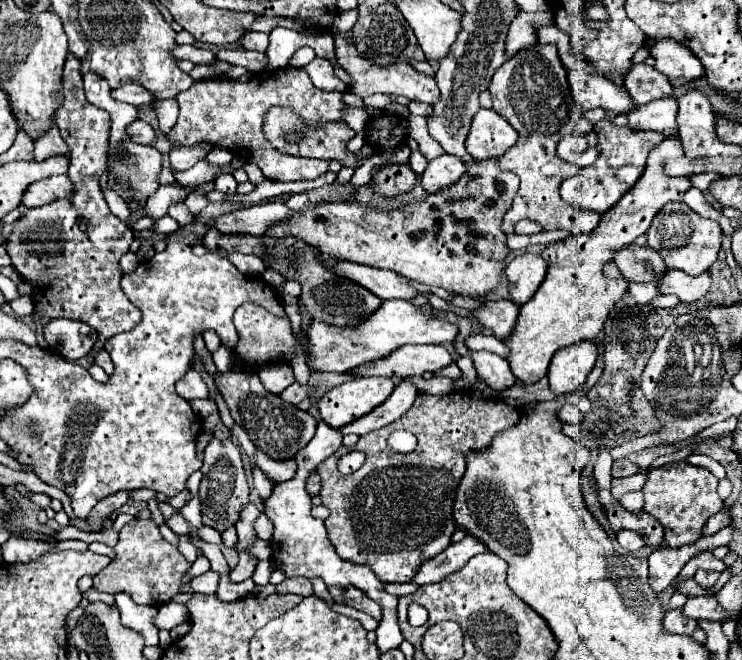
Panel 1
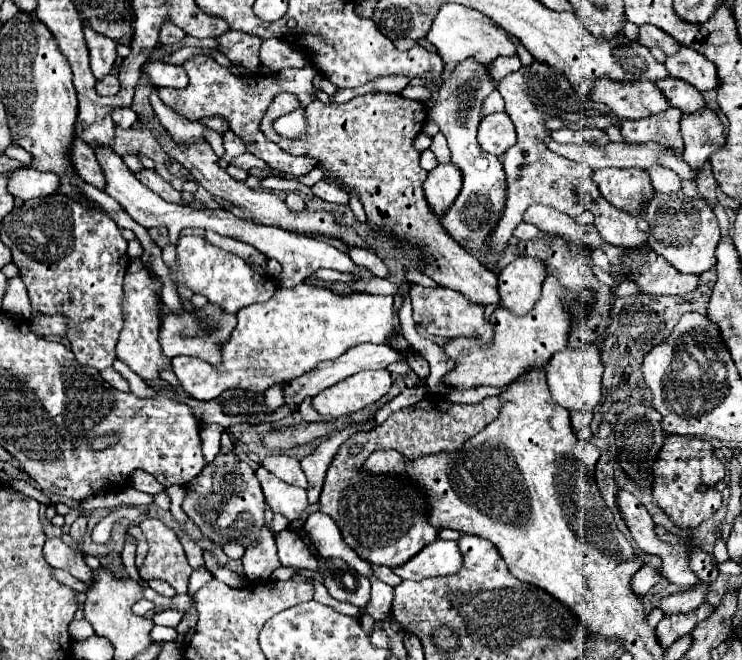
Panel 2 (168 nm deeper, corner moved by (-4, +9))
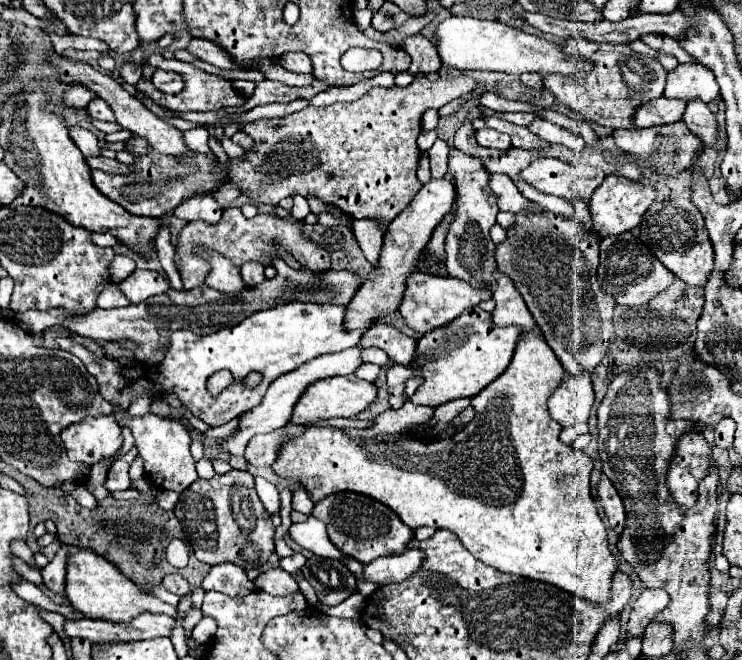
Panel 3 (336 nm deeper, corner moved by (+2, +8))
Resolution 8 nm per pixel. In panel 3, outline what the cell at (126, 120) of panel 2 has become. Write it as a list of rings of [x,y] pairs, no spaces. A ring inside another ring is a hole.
[[[93,99],[93,103],[87,105],[87,113],[89,113],[93,119],[107,121],[107,123],[115,123],[115,113],[111,111],[111,107],[109,107],[103,99]]]

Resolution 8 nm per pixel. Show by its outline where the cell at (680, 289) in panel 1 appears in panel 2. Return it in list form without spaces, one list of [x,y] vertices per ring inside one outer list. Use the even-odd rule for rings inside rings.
[[[639,244],[635,248],[627,248],[625,250],[625,260],[621,266],[609,266],[609,274],[611,276],[619,276],[621,280],[633,280],[639,288],[641,294],[655,294],[655,296],[667,296],[667,294],[687,294],[691,290],[695,290],[699,276],[693,274],[681,274],[679,270],[675,270],[665,258],[661,258],[659,254],[655,254],[649,244]]]

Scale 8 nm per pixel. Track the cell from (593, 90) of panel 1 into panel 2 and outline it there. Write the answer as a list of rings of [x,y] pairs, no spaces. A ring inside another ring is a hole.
[[[599,78],[593,84],[593,102],[601,102],[609,106],[613,114],[623,120],[639,120],[651,114],[661,114],[671,108],[663,92],[653,86],[653,82],[613,82],[607,78]]]

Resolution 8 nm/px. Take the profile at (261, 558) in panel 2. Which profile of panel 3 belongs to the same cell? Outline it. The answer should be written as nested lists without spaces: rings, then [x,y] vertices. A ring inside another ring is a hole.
[[[273,567],[273,569],[263,571],[253,583],[255,583],[255,589],[267,591],[271,595],[289,595],[299,589],[297,583],[293,581],[293,577],[287,571],[283,571],[281,567]]]

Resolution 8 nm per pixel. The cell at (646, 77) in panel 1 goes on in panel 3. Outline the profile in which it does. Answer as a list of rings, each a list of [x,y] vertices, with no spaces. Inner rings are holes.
[[[701,99],[687,101],[683,123],[689,127],[689,131],[699,135],[703,145],[711,145],[715,141],[715,135],[717,135],[715,115],[709,111],[709,107]]]

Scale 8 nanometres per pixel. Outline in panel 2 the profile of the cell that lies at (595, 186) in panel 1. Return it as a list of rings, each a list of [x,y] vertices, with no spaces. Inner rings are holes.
[[[603,168],[595,170],[593,180],[609,204],[633,216],[639,216],[655,196],[649,174],[641,168]]]

